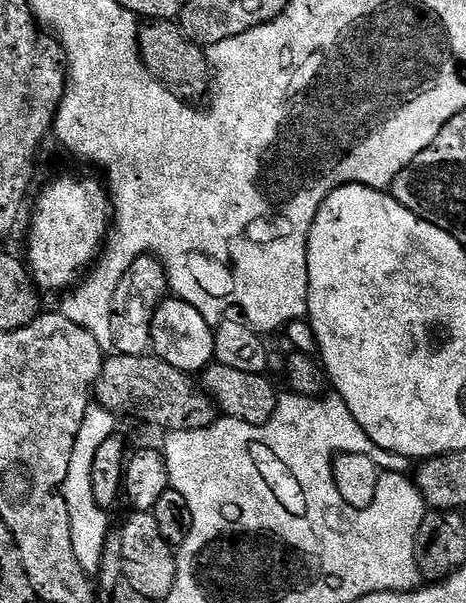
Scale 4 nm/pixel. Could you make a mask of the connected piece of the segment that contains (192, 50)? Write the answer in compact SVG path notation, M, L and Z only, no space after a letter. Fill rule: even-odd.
M155 20L144 25L139 31L139 54L148 72L184 102L195 104L198 98L208 97L213 86L208 51L188 38L178 25L167 20Z

